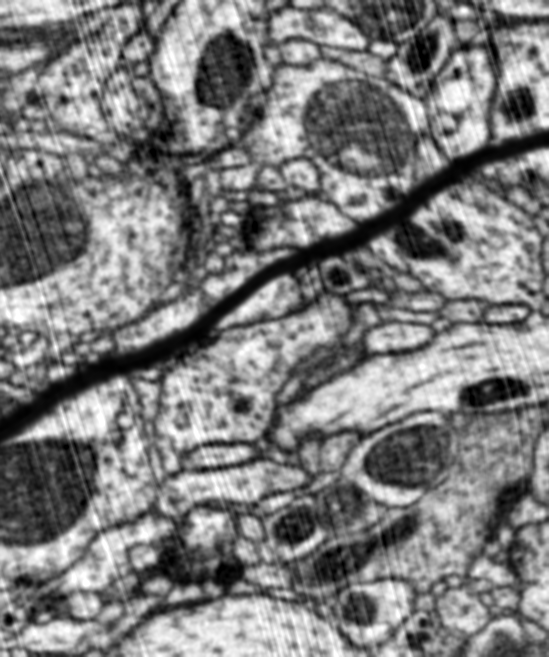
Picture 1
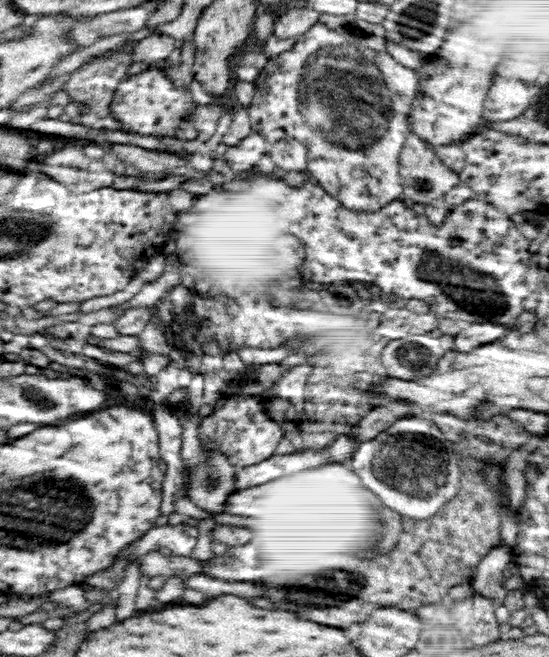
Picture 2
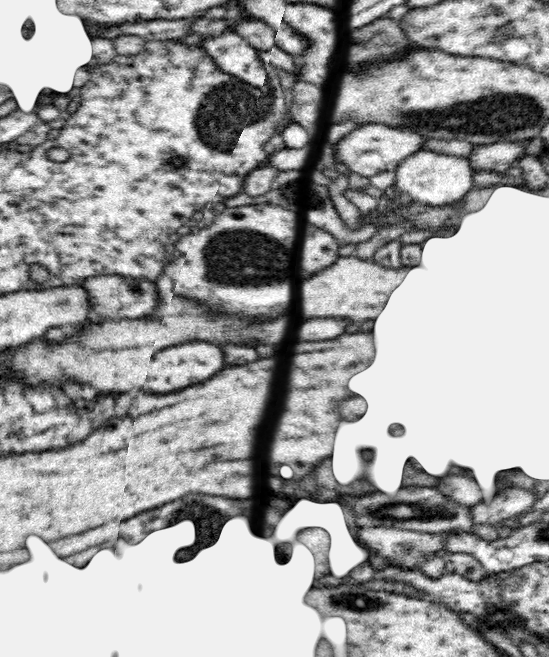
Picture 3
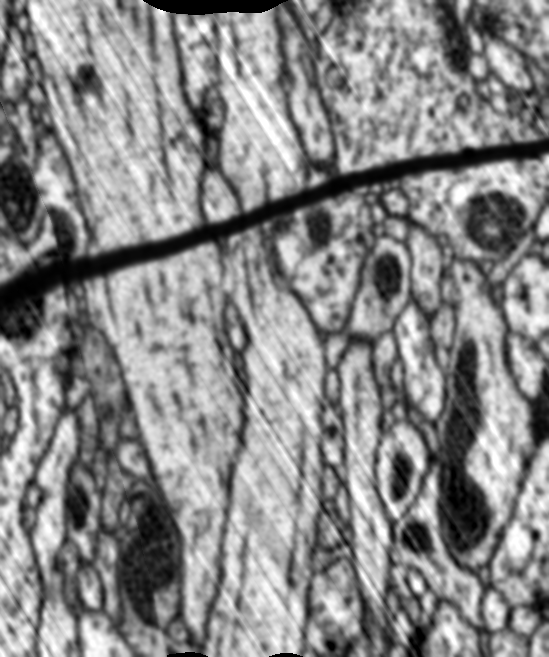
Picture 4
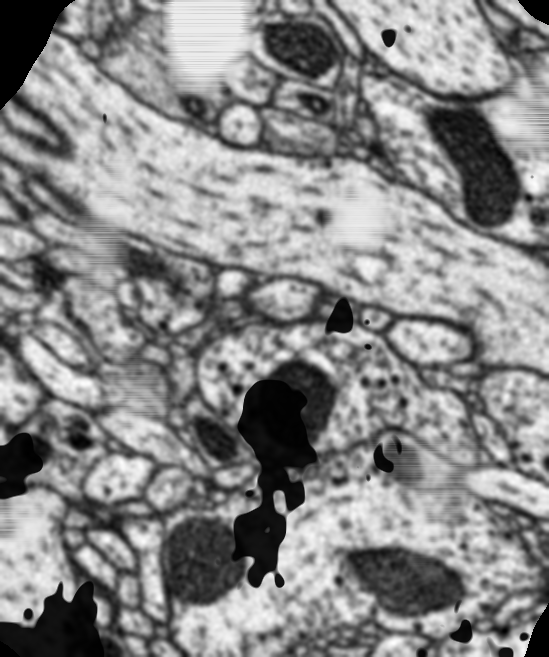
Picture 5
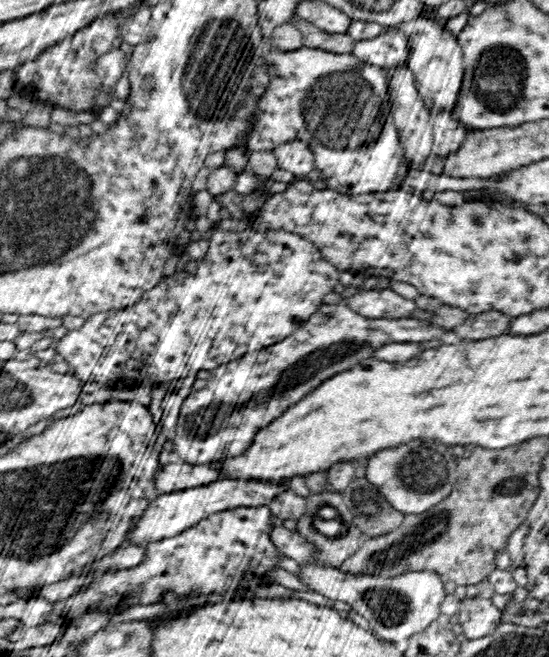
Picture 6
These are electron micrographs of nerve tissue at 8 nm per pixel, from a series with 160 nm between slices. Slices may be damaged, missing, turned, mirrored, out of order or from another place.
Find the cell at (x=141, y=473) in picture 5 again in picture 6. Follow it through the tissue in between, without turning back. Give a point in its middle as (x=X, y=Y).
(x=295, y=158)

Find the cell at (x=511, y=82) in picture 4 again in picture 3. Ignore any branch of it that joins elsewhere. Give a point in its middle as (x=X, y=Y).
(x=2, y=132)

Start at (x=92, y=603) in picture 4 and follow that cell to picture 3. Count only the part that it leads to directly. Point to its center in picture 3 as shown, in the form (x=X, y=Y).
(x=510, y=502)

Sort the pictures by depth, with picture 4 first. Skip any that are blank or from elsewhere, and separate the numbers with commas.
4, 3, 5, 6, 1, 2

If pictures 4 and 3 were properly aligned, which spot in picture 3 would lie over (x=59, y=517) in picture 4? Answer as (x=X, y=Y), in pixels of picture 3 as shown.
(x=453, y=528)

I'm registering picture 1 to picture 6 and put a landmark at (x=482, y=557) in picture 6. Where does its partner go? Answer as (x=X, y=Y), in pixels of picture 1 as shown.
(x=473, y=546)

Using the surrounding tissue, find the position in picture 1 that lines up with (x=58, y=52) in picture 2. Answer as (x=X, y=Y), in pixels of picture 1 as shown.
(x=39, y=56)

